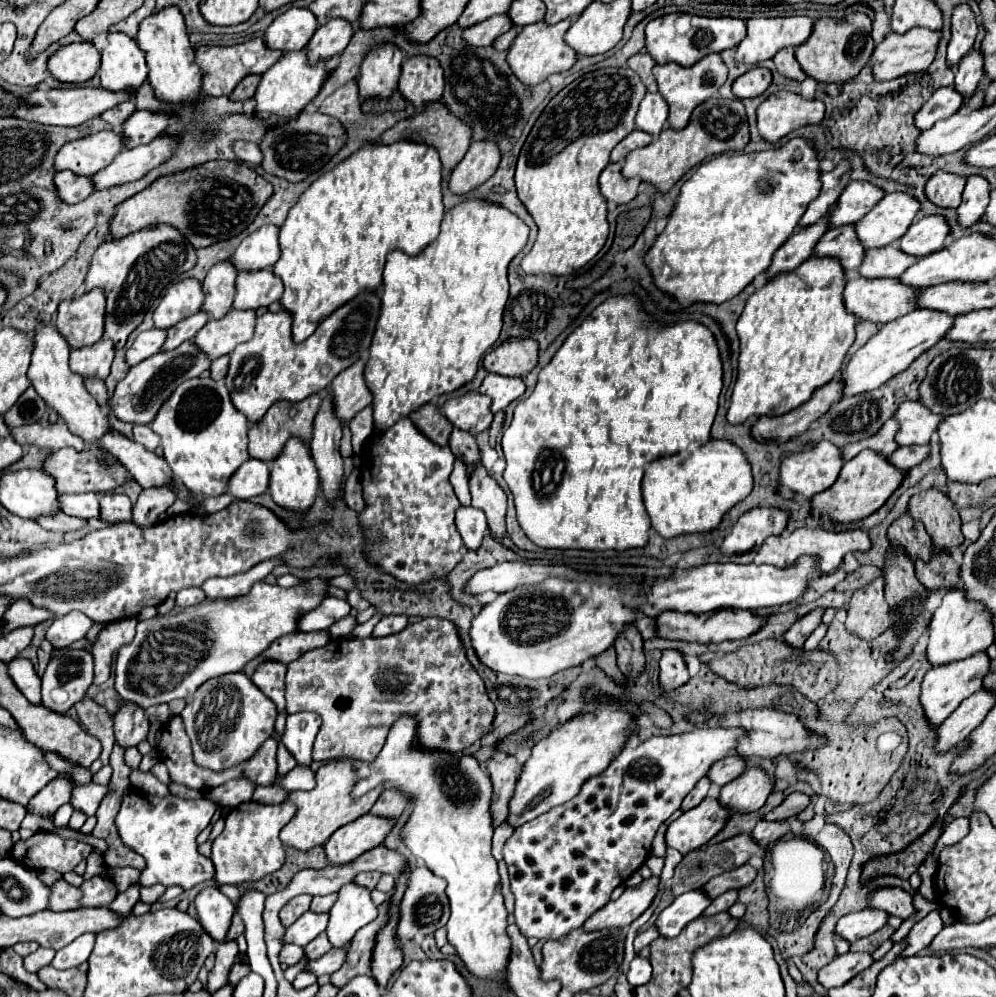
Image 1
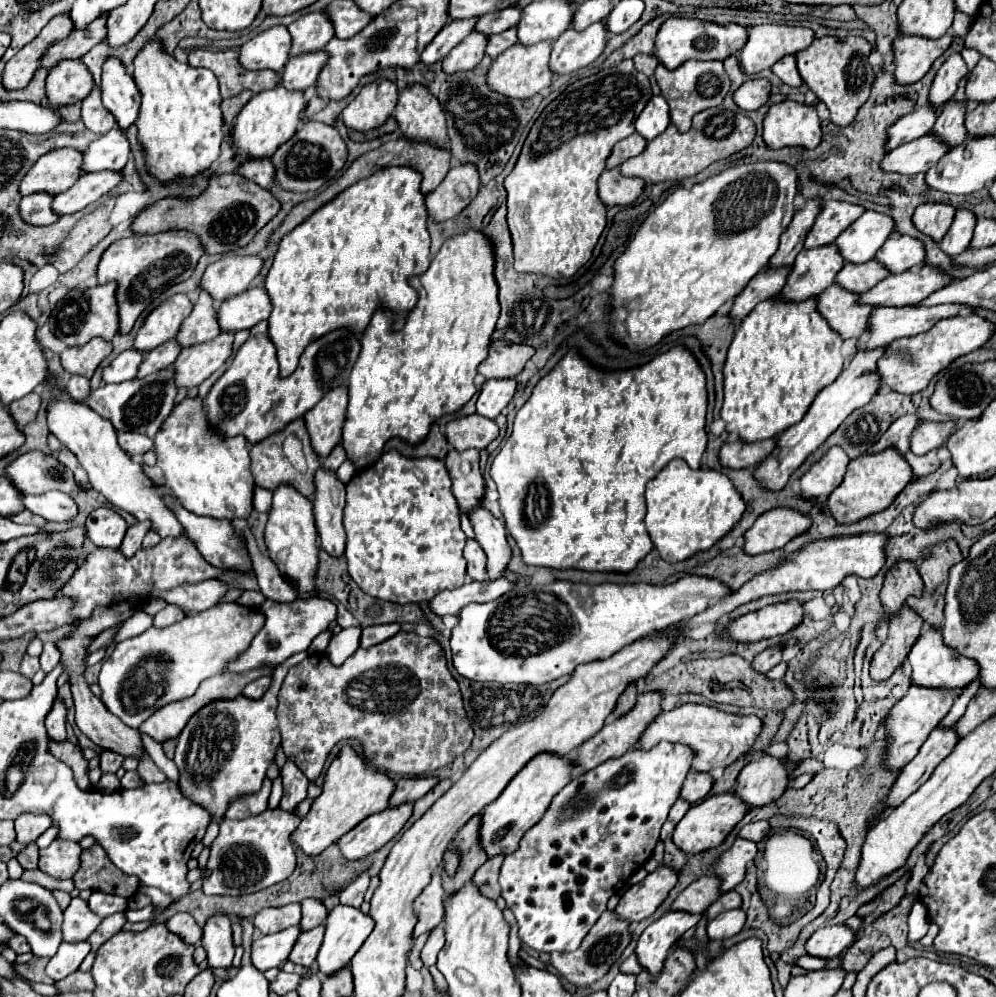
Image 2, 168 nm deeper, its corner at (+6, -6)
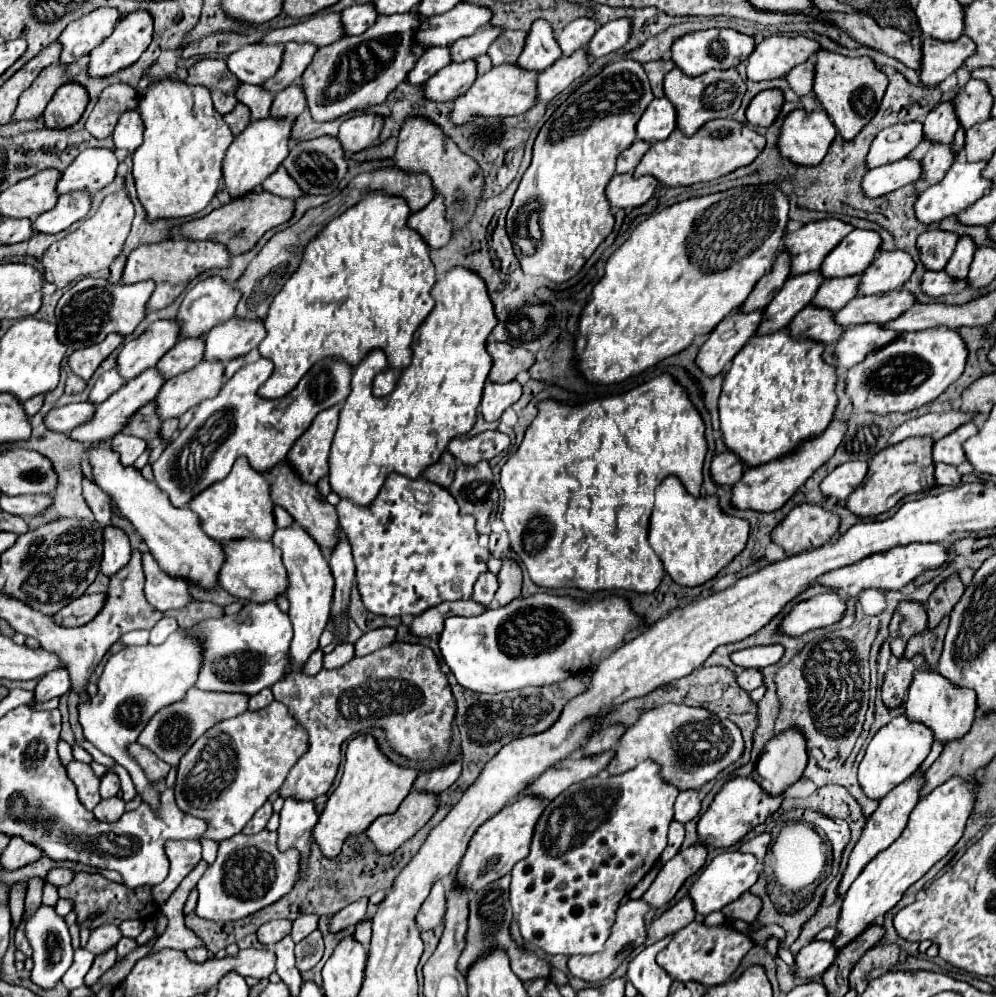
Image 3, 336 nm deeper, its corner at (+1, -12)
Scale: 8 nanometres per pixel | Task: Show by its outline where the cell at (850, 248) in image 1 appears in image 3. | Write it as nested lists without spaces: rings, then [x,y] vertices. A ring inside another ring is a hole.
[[[808,272],[800,276],[792,276],[784,282],[782,290],[772,298],[772,302],[764,308],[762,322],[756,328],[756,336],[772,334],[788,326],[788,322],[810,304],[816,294],[816,288],[824,282],[820,272]]]

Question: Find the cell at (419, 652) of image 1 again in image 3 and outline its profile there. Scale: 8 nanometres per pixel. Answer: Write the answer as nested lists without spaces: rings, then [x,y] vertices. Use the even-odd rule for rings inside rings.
[[[394,642],[374,654],[352,658],[342,668],[320,670],[316,676],[292,672],[274,684],[272,692],[278,702],[288,706],[310,736],[308,752],[292,766],[278,790],[284,800],[296,798],[302,802],[326,794],[340,766],[342,742],[360,730],[372,726],[384,728],[392,748],[412,760],[440,760],[446,756],[452,740],[456,702],[438,658],[430,648],[422,648],[420,644]]]

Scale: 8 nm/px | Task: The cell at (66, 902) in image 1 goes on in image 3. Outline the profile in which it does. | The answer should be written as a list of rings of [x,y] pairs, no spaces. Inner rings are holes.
[[[104,924],[104,926],[100,926],[100,928],[90,932],[90,940],[86,944],[86,950],[90,950],[96,956],[100,956],[100,954],[116,948],[120,938],[122,938],[122,932],[120,932],[118,926]]]

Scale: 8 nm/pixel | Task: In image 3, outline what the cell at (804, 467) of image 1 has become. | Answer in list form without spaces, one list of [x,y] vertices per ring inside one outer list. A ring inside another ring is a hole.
[[[846,462],[840,464],[836,470],[832,470],[820,484],[822,492],[830,498],[848,500],[848,496],[862,484],[866,478],[868,464],[866,462]]]

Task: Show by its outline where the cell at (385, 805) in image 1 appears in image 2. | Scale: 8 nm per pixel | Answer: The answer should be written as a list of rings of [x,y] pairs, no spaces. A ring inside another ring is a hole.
[[[401,778],[389,798],[389,806],[415,802],[425,796],[439,780],[437,778]]]

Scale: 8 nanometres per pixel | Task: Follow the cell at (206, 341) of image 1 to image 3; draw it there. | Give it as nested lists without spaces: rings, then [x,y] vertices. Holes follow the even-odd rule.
[[[200,362],[198,368],[176,376],[160,388],[156,396],[158,418],[164,422],[168,418],[180,418],[190,408],[198,406],[206,398],[214,398],[224,382],[222,362]]]

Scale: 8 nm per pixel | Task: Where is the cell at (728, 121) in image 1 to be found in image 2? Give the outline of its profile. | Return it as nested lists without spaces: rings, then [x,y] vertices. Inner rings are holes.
[[[723,106],[719,108],[707,108],[693,116],[693,126],[687,132],[679,132],[673,124],[659,134],[655,140],[647,142],[647,148],[639,154],[629,158],[619,166],[621,174],[625,176],[637,176],[645,180],[647,184],[657,182],[679,182],[683,178],[699,174],[703,168],[713,164],[715,160],[727,158],[743,148],[747,148],[755,138],[755,124],[749,116],[741,112],[731,112]]]

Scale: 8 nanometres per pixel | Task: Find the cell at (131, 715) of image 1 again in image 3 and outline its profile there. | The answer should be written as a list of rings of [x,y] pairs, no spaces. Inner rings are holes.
[[[106,772],[102,776],[102,784],[100,784],[100,796],[102,798],[112,798],[120,792],[120,780],[114,772]]]

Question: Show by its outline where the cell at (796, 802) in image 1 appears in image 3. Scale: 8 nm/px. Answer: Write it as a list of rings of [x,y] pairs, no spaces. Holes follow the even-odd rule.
[[[758,834],[756,838],[744,842],[738,850],[740,850],[740,852],[746,852],[746,854],[754,854],[758,860],[762,860],[764,854],[766,854],[766,850],[768,850],[770,840],[772,840],[770,834]]]

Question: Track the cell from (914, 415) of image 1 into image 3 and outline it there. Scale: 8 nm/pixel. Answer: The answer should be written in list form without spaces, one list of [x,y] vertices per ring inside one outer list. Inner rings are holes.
[[[974,422],[962,424],[962,428],[958,428],[950,436],[946,436],[934,444],[934,460],[944,462],[944,464],[952,464],[952,466],[960,466],[962,462],[966,462],[966,454],[964,454],[962,444],[970,436],[974,436],[976,432],[978,432],[978,428]]]

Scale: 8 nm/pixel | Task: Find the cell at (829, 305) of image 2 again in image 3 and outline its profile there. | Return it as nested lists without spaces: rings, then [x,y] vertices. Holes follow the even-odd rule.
[[[806,306],[802,312],[798,312],[792,322],[788,324],[792,338],[808,338],[814,342],[822,342],[826,346],[832,346],[838,336],[842,336],[844,328],[834,322],[834,314],[824,308],[812,308]]]

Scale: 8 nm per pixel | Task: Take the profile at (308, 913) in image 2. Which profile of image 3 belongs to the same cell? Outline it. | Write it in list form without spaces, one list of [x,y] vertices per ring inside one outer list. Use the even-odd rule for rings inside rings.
[[[304,914],[304,916],[300,916],[298,920],[294,920],[290,936],[292,936],[294,942],[300,942],[300,940],[304,940],[310,932],[314,932],[316,928],[318,928],[318,916],[314,916],[314,914]]]

